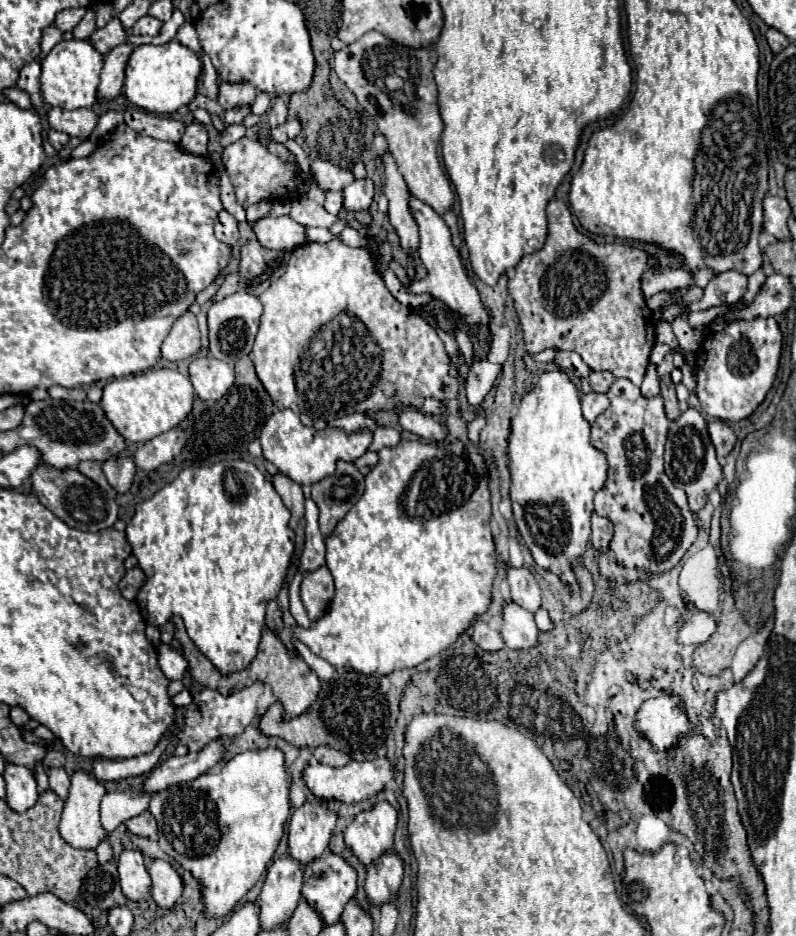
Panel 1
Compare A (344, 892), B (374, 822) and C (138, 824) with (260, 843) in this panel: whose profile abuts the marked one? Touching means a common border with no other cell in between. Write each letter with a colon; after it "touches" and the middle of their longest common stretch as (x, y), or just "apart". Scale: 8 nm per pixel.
A: apart
B: apart
C: touches (156, 822)

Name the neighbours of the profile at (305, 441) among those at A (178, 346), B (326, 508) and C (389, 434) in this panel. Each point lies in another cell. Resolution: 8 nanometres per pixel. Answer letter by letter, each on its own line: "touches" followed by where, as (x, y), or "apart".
A: apart
B: touches (334, 471)
C: touches (371, 440)

